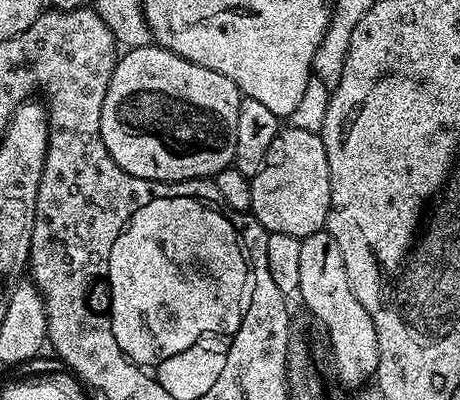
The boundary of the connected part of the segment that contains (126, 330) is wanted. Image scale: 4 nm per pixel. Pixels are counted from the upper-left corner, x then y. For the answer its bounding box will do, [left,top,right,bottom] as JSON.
[103,212,256,360]

